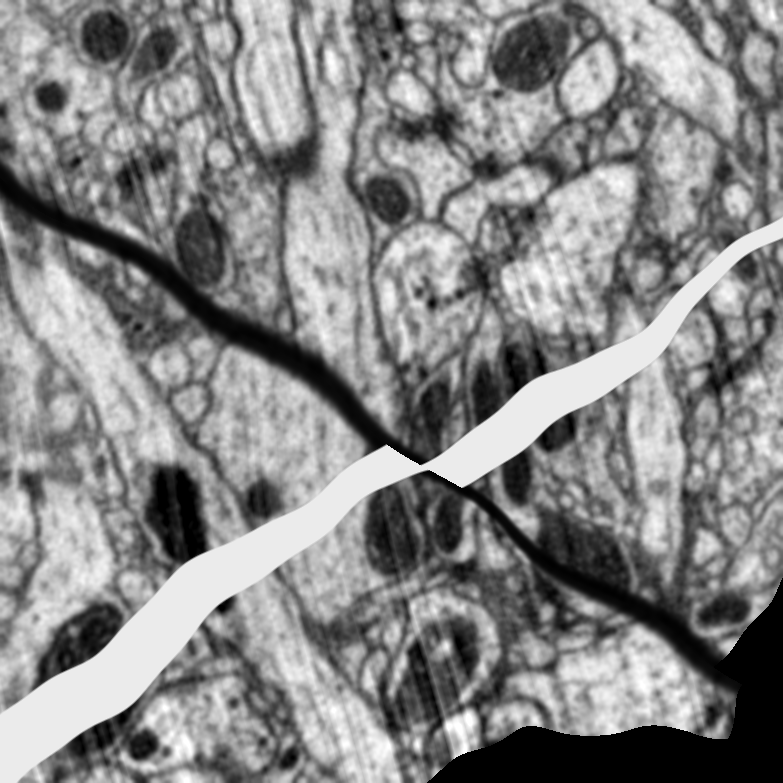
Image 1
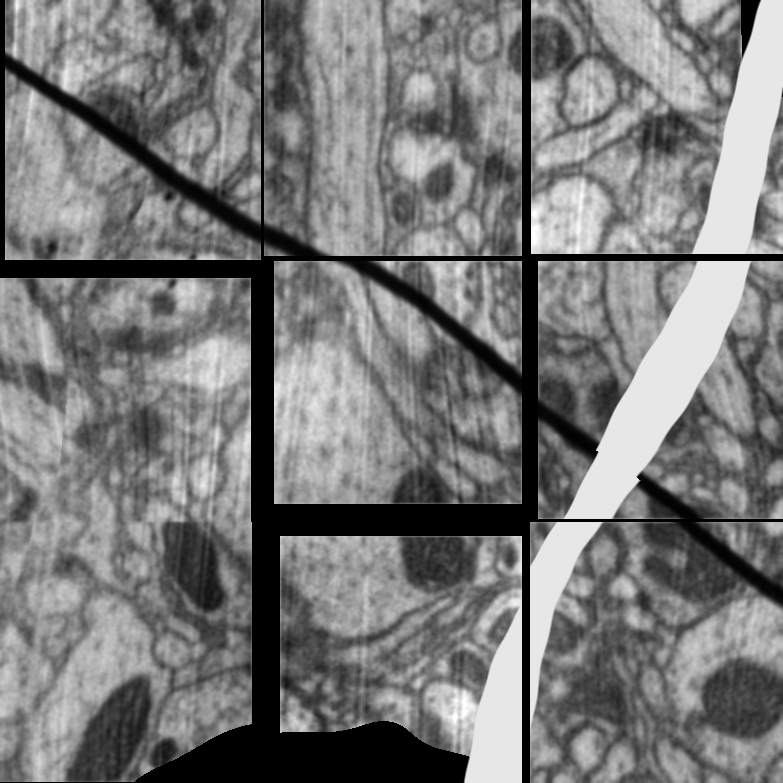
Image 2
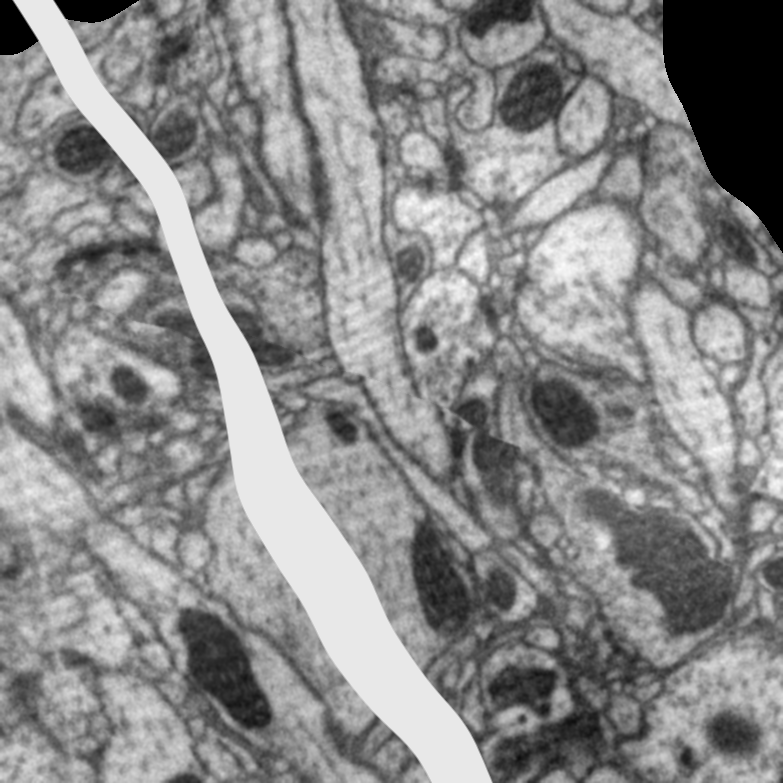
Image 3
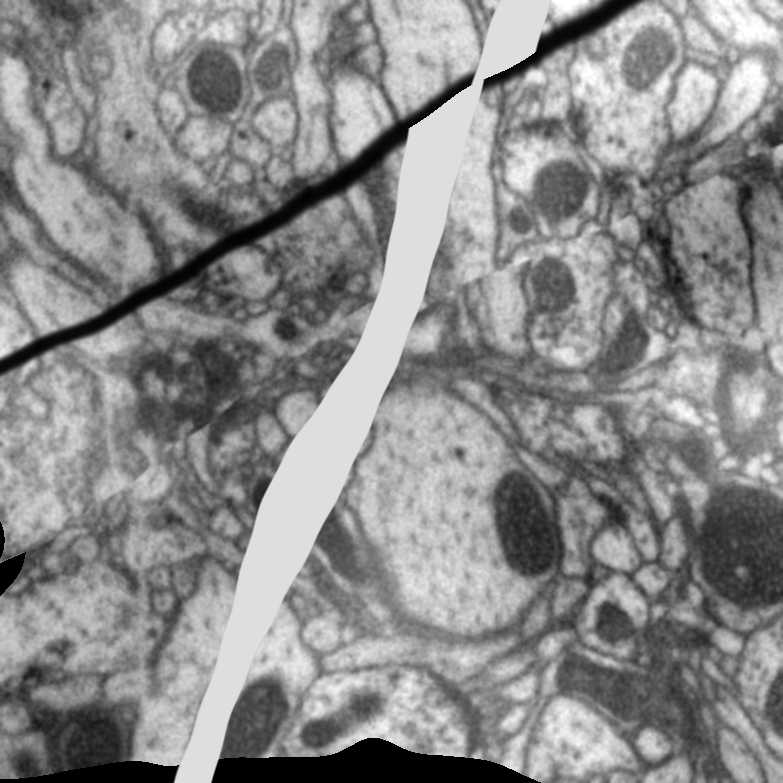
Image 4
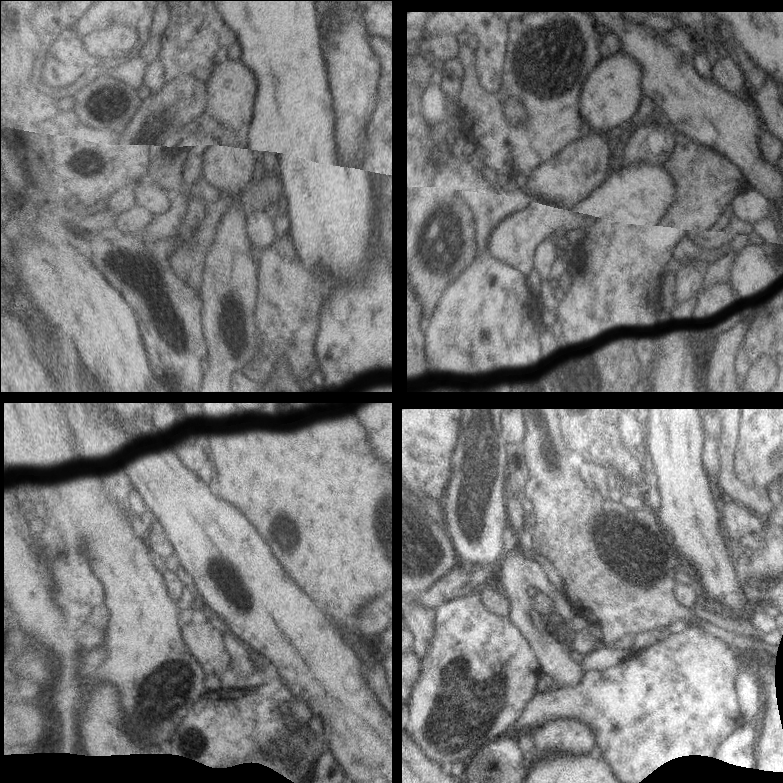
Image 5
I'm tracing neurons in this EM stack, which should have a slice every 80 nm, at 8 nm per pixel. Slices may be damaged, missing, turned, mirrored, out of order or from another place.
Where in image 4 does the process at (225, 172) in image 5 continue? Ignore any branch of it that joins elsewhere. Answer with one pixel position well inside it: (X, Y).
(278, 123)

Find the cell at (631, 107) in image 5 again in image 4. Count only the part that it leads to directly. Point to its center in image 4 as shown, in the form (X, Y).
(697, 89)

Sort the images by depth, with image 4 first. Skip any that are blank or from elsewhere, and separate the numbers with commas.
4, 2, 3, 1, 5

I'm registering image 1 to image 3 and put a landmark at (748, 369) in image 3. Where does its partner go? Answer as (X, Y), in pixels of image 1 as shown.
(711, 378)

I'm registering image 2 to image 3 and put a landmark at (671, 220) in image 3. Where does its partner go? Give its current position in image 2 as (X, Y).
(659, 190)

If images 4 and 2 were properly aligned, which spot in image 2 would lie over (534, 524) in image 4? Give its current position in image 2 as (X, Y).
(442, 553)

